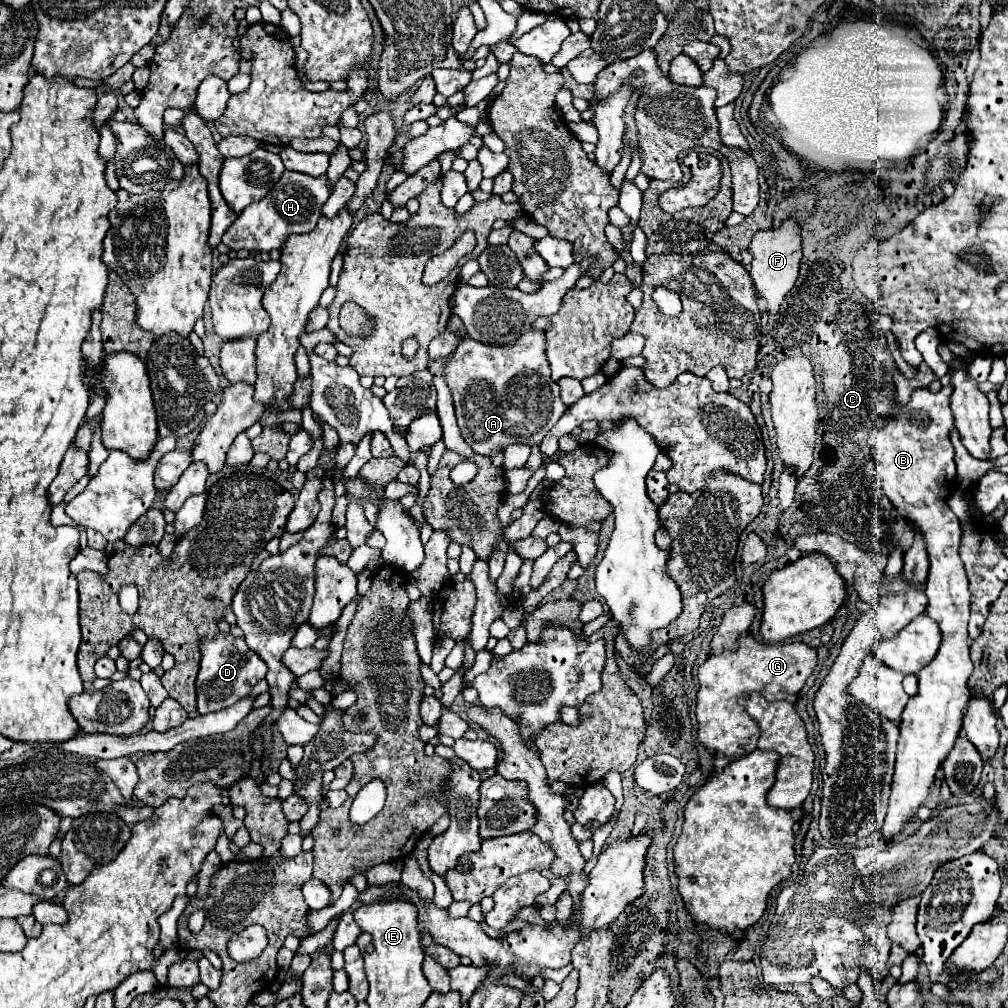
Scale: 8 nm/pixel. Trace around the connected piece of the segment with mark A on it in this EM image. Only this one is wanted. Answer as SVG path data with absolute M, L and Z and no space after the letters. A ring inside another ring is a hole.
M535 328L505 346L489 346L465 338L451 356L429 362L429 372L445 378L453 394L461 434L481 456L495 456L509 444L541 444L543 436L557 424L567 408L559 398L559 386L549 374L545 332ZM519 396L523 396L521 406L517 406Z

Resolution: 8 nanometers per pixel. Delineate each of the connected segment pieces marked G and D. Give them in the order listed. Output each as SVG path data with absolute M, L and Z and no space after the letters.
M751 636L739 640L735 652L723 652L709 656L699 666L699 692L697 692L697 738L713 754L723 754L731 760L739 760L757 750L759 728L745 712L745 700L751 692L763 694L771 700L785 700L797 694L805 680L817 666L817 654L803 642L785 644L761 644Z
M217 634L211 640L201 642L201 668L197 676L197 712L209 714L223 710L237 700L245 698L251 688L267 674L265 662L245 644L243 638Z

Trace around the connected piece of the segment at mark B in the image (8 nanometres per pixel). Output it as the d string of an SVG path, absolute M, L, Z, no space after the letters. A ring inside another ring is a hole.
M945 384L937 394L929 392L927 388L915 390L909 404L905 408L899 408L895 404L895 410L891 414L891 420L883 424L879 430L875 430L869 438L873 458L877 462L877 472L881 480L881 488L885 496L895 504L899 514L909 520L915 528L923 532L923 538L927 542L927 554L929 554L929 576L925 584L925 594L929 598L925 614L935 620L943 632L943 640L937 652L937 658L925 666L919 674L919 690L913 698L909 698L903 714L901 714L901 736L899 736L899 746L897 746L897 764L895 764L895 774L891 782L891 798L889 798L889 808L885 822L881 826L883 836L893 836L903 830L903 824L915 814L917 806L925 800L929 794L929 788L933 786L935 774L941 766L941 762L947 758L947 754L953 750L955 740L961 730L961 720L967 710L967 704L971 700L971 692L967 688L967 680L971 674L971 658L969 658L969 634L967 634L967 622L969 622L969 590L967 590L967 576L965 576L965 566L959 558L959 544L961 544L961 526L957 516L949 510L947 506L947 496L951 494L953 488L953 478L955 478L955 450L951 444L951 430L955 428L953 414L949 412L949 394L951 386ZM919 414L925 414L927 418L919 418Z

